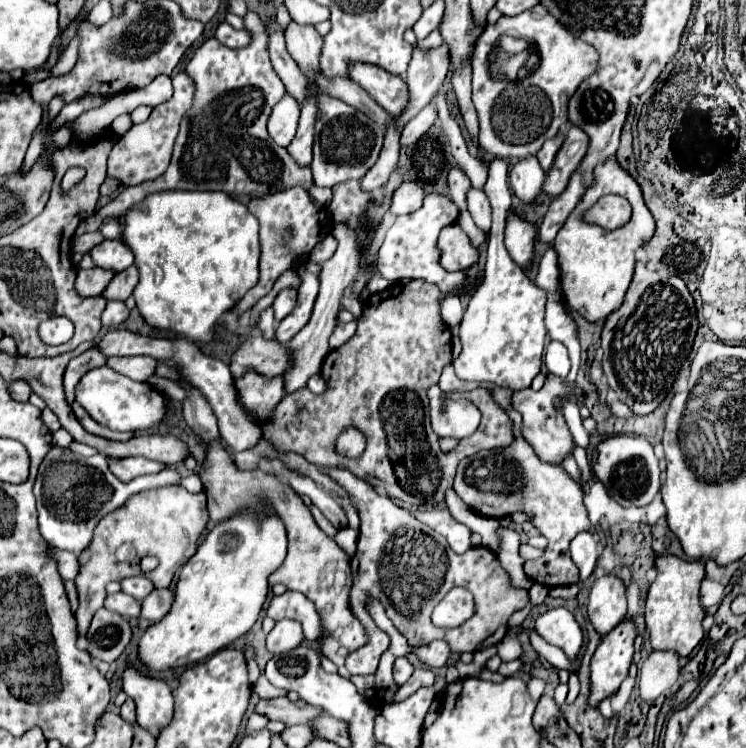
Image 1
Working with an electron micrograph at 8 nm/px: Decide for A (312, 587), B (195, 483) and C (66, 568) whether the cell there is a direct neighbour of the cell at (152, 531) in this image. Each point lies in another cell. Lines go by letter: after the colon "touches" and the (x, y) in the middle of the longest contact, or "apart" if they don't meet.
A: touches (206, 504)
B: touches (188, 490)
C: touches (79, 572)

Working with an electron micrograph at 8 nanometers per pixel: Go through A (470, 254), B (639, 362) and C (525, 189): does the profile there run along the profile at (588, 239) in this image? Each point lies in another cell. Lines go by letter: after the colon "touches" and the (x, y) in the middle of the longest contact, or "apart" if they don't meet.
A: apart
B: touches (624, 294)
C: apart

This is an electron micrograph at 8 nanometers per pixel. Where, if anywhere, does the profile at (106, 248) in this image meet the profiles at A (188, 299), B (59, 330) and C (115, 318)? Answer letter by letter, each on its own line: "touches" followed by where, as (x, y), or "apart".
A: touches (129, 248)
B: apart
C: apart

